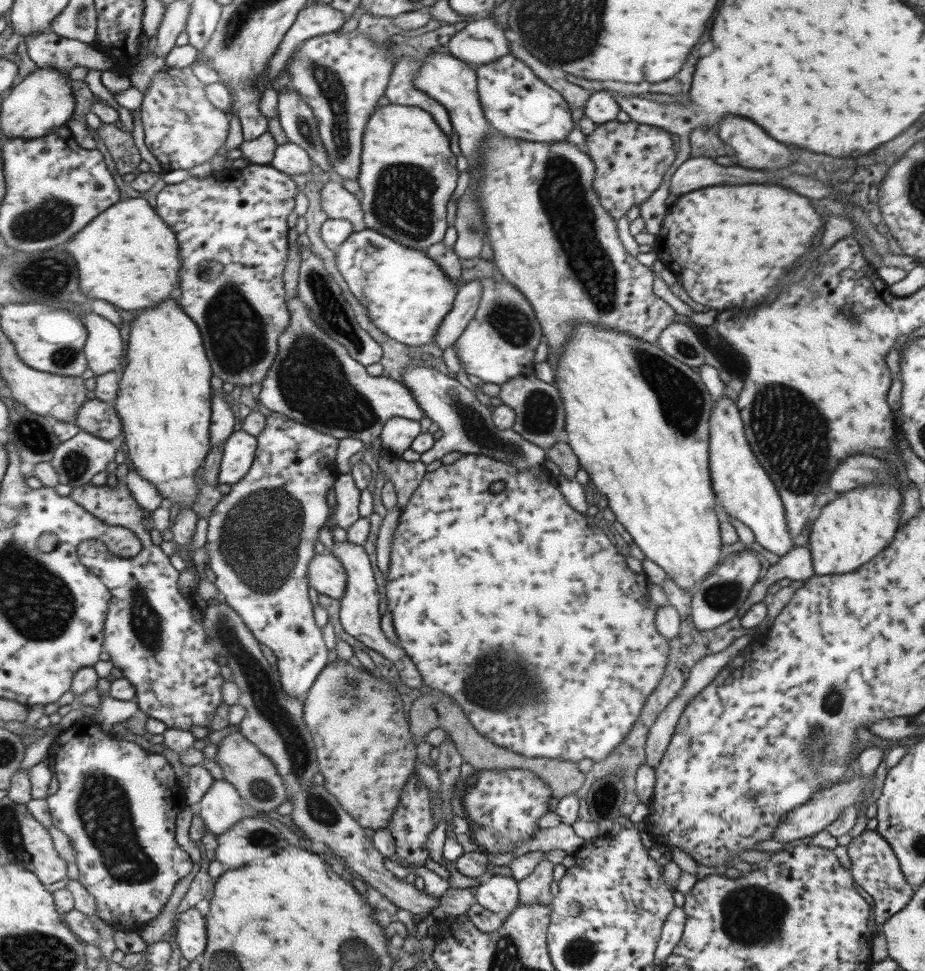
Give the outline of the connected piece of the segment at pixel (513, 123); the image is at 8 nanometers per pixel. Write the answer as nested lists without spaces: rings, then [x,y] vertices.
[[[508,54],[475,67],[475,71],[484,116],[504,136],[528,142],[556,144],[564,142],[570,130],[576,126],[564,96],[539,79],[522,59]]]

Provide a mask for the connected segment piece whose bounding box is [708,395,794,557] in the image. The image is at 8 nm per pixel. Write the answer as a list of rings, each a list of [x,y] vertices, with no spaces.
[[[726,395],[710,412],[708,463],[712,489],[721,513],[743,522],[753,533],[756,543],[776,556],[784,556],[794,545],[788,531],[786,513],[778,489],[762,468],[746,439],[743,420],[735,402]]]

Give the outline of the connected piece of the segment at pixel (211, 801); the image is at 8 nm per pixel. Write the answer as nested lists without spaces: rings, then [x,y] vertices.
[[[216,779],[197,803],[196,809],[207,830],[220,836],[242,820],[244,805],[233,784],[225,779]]]

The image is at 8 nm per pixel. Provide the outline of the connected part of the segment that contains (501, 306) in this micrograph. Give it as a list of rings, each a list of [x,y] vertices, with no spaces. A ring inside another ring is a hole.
[[[484,277],[476,278],[475,282],[479,282],[482,288],[478,310],[454,344],[462,367],[468,375],[497,385],[518,376],[533,375],[536,347],[543,332],[531,304],[518,288],[506,280],[497,282]]]

